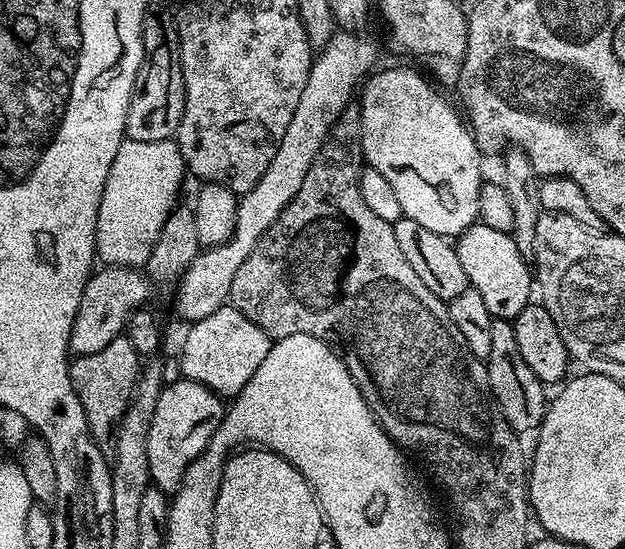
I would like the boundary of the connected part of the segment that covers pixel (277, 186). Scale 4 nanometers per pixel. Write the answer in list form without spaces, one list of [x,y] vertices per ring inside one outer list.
[[[337,32],[332,40],[316,51],[313,67],[309,70],[307,84],[303,88],[303,96],[299,96],[299,104],[295,104],[295,116],[291,116],[291,124],[287,124],[287,132],[283,132],[283,140],[275,156],[271,156],[267,172],[263,172],[255,188],[240,195],[233,237],[222,246],[202,249],[197,259],[185,270],[184,277],[179,280],[181,291],[177,294],[177,310],[186,318],[186,323],[199,322],[226,305],[235,274],[303,188],[303,180],[311,164],[317,159],[321,145],[329,137],[333,125],[350,109],[352,102],[349,101],[352,98],[354,101],[363,76],[374,69],[373,61],[377,54],[373,51],[372,44],[361,37],[365,36],[357,32]]]

